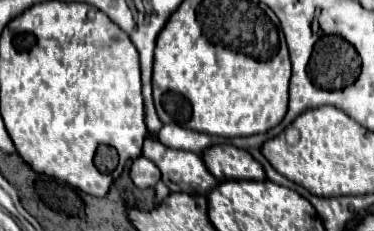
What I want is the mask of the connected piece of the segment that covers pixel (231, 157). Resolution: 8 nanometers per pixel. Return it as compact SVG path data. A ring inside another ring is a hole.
M217 145L203 153L207 169L217 177L217 181L265 181L263 167L247 153L233 145Z

